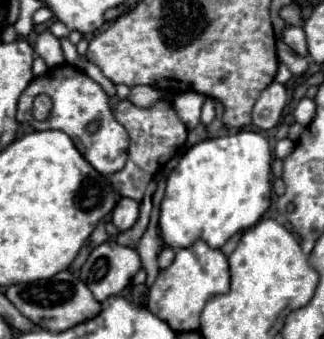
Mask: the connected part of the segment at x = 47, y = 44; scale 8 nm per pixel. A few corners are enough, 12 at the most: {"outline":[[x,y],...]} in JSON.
{"outline":[[49,29],[37,35],[35,51],[49,67],[65,63],[61,43]]}

